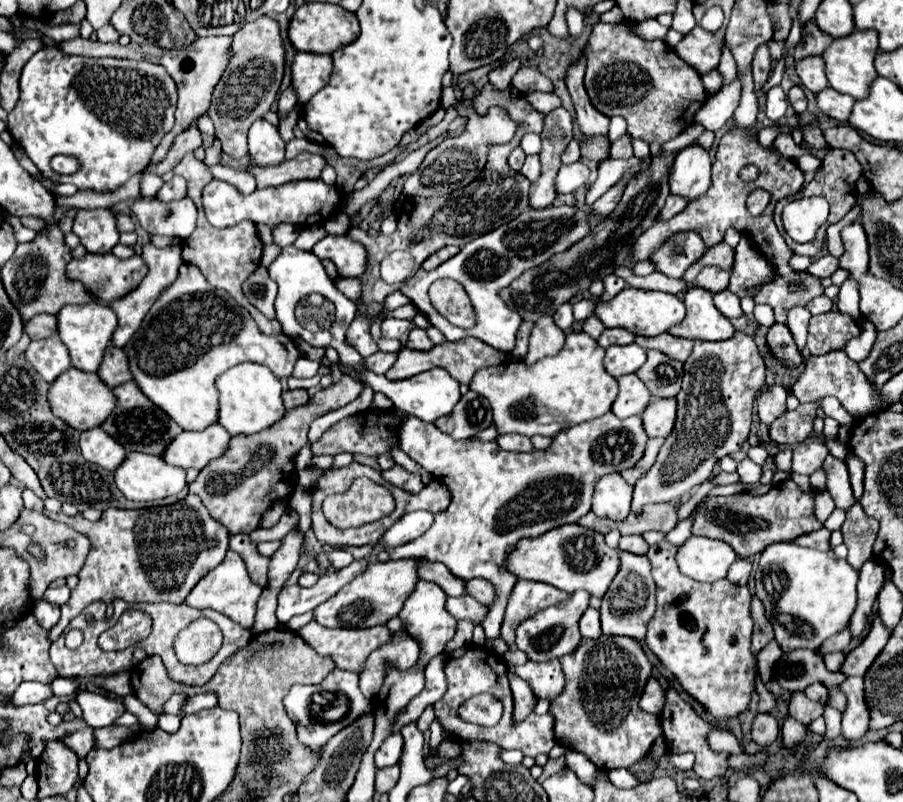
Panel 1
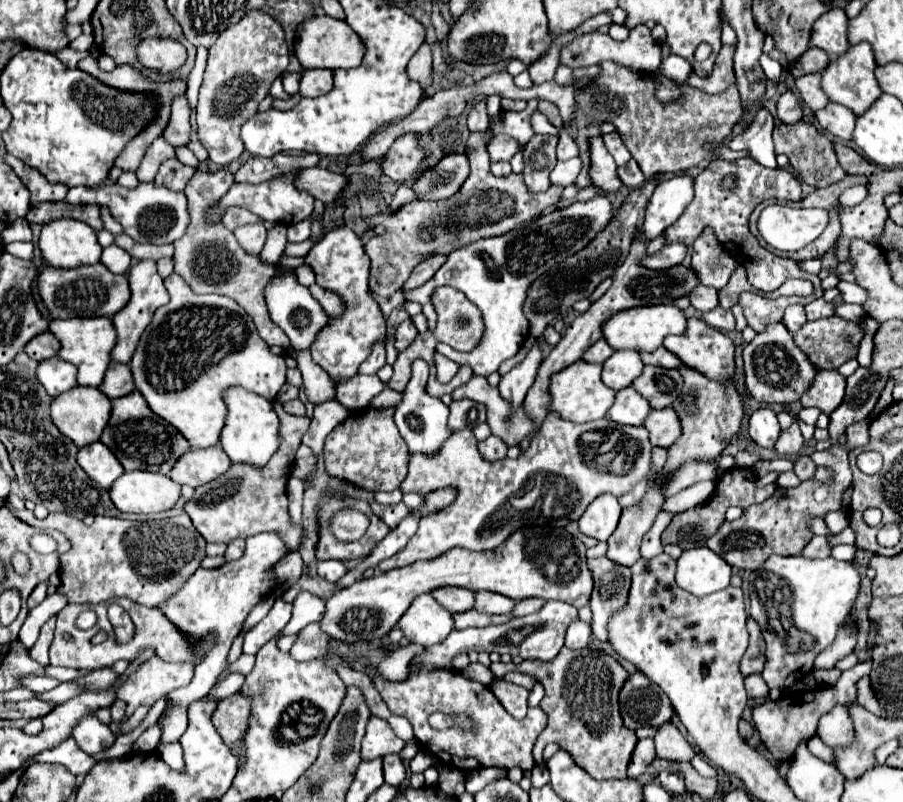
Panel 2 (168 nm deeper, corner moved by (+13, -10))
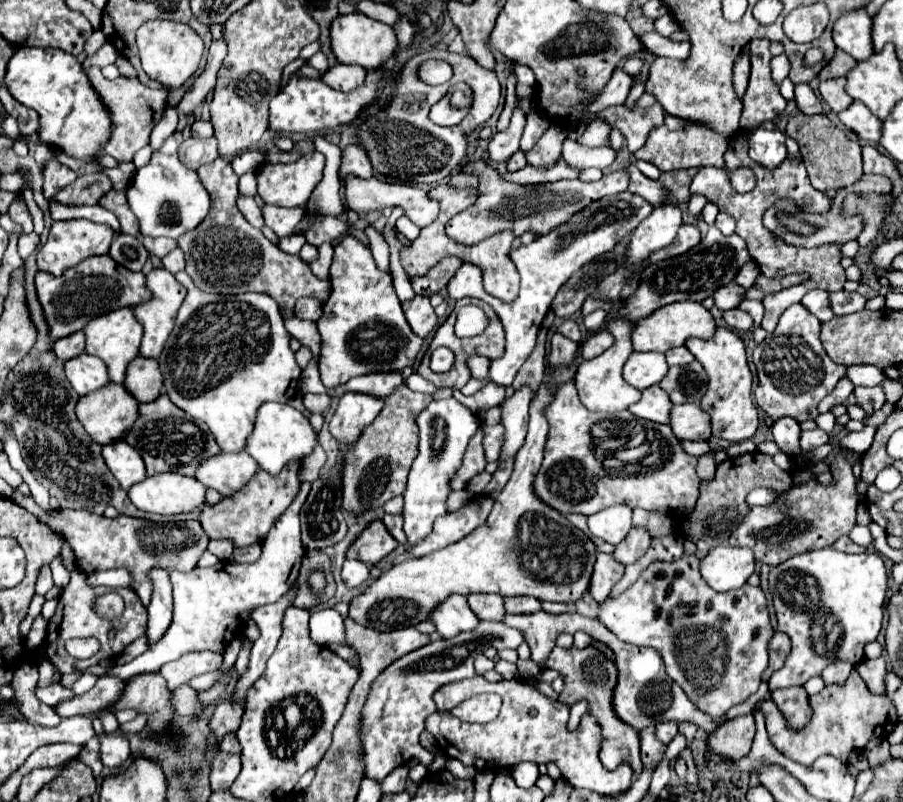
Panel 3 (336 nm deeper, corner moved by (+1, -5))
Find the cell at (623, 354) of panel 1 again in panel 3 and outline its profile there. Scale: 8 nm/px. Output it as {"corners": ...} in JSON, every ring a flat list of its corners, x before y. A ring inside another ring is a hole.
{"corners":[[634,351,624,365,624,379,636,389,648,389,658,385,668,373,666,355,662,353,638,353]]}

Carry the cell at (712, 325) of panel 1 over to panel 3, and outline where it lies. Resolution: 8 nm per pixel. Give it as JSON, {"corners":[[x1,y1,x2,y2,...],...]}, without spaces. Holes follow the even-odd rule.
{"corners":[[718,327,714,337,710,341,700,339,688,339,686,347,690,353,702,363,710,377,708,393,702,397,700,407,710,413,712,417,712,435,718,439,726,439,732,443,750,439,758,429,758,413,756,405,752,403,752,373,748,369,744,343,738,335,734,335,730,329]]}

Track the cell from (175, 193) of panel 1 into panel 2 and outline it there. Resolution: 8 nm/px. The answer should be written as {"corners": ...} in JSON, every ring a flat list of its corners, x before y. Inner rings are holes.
{"corners":[[176,158,168,160,162,164,162,170,156,178,158,184,164,184,170,190,184,190,186,182,190,180,190,176,194,174,194,168,188,168,184,164,180,164]]}

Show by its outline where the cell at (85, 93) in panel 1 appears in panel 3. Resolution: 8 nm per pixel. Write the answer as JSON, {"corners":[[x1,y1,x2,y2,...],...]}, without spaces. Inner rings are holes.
{"corners":[[18,47,6,65,4,85,22,105,40,115,40,139,76,159,92,159,110,139,110,115,94,93,78,59,62,49]]}

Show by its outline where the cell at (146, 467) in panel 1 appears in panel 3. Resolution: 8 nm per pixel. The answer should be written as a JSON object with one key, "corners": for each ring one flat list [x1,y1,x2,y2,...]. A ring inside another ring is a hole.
{"corners":[[160,473,136,483,128,495,142,511,178,515,192,513,196,507,204,505,206,487,194,477,184,477,180,473]]}

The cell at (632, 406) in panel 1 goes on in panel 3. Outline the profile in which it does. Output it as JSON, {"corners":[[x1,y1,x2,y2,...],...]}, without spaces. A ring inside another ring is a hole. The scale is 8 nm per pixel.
{"corners":[[658,385,644,389,642,399,638,403,630,405,630,413,634,413,636,417,642,417,642,419,648,419,648,421,656,421,656,423,668,423,670,409,672,409,672,401,670,401,668,393,664,389,660,389]]}

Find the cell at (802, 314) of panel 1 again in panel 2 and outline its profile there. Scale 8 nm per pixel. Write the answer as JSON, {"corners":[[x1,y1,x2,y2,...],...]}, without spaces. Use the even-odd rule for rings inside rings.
{"corners":[[788,306,786,308,786,314,784,314,784,326,790,330,790,334,794,334,800,326,806,324,806,314,804,314,804,306]]}

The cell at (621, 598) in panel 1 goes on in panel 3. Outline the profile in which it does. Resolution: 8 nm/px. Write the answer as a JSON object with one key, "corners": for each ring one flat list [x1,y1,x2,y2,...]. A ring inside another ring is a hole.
{"corners":[[598,553,588,593,594,599,606,599,610,595,610,589,620,581,622,575,624,575,624,565,622,563,614,561,612,555]]}

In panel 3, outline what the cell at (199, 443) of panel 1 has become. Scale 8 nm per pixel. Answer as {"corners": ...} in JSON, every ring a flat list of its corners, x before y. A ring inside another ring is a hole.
{"corners":[[246,451,220,453,204,461,194,477,206,487,216,489,220,495,228,497,240,491,258,469,260,465]]}

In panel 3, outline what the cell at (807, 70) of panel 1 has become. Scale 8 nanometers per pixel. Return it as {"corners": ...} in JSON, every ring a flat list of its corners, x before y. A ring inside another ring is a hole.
{"corners":[[838,77,838,79,830,79,830,81,822,81,820,83,820,93,824,97,824,101,830,105,830,109,834,113,840,113,842,109,848,109,850,103,854,101,846,89,846,77]]}

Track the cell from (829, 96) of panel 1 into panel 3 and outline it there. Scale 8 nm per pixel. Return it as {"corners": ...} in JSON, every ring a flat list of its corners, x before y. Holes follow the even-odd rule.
{"corners":[[854,101,846,111,838,113,840,121,846,125,846,129,854,131,860,139,870,141,876,145,882,137,882,121,870,113,870,109,858,101]]}

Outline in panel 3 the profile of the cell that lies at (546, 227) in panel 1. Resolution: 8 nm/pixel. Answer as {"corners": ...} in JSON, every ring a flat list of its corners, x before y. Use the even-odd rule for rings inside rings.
{"corners":[[630,191,602,197,594,203,590,203,580,213,576,213,570,221,552,229,548,235,542,235,536,241,532,241,530,245,520,245,518,249,510,251,510,259,514,261,516,269,520,271,520,279,522,279,520,297,514,303,502,303,496,297,488,295,482,287,482,271,476,265,464,263,458,269,454,279,448,283,448,297,450,299,462,299,462,297,482,299,496,311,498,319,506,331,506,351,500,359,494,359,490,363,490,379,494,383,508,387,514,381,514,375,518,373,518,369,522,367,522,363,528,359,528,355,532,353,532,349,536,345,538,329,540,329,542,319,548,313,550,303,552,303,554,295,558,293,558,289,582,265,612,251,618,241,626,239,626,235,630,235,640,225,640,221,644,221,652,213,652,209,654,207,646,199,642,199]]}

